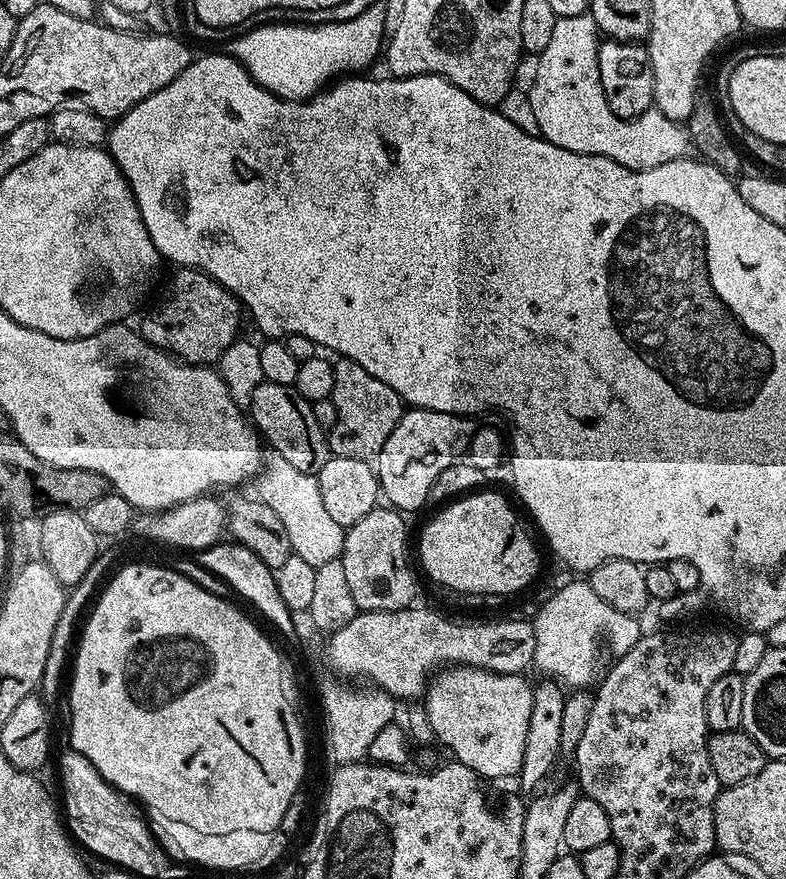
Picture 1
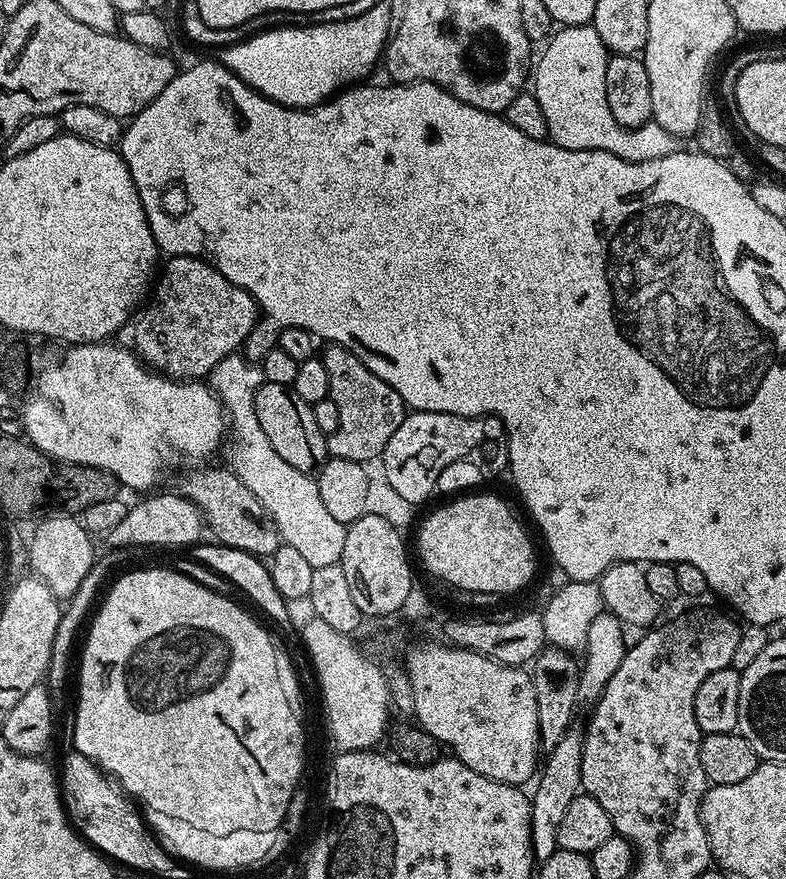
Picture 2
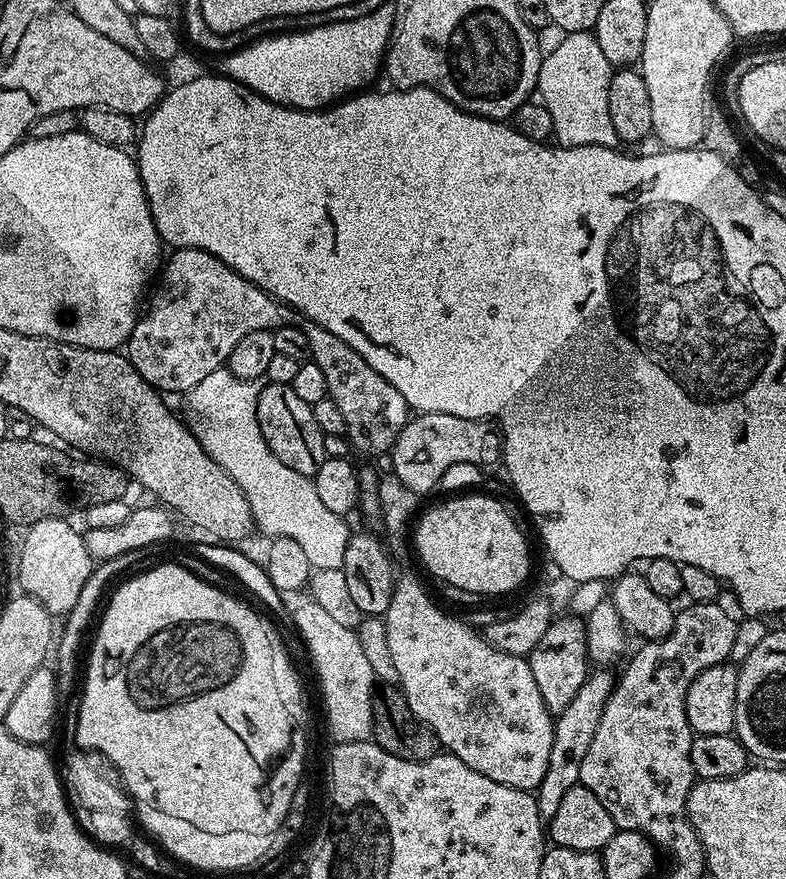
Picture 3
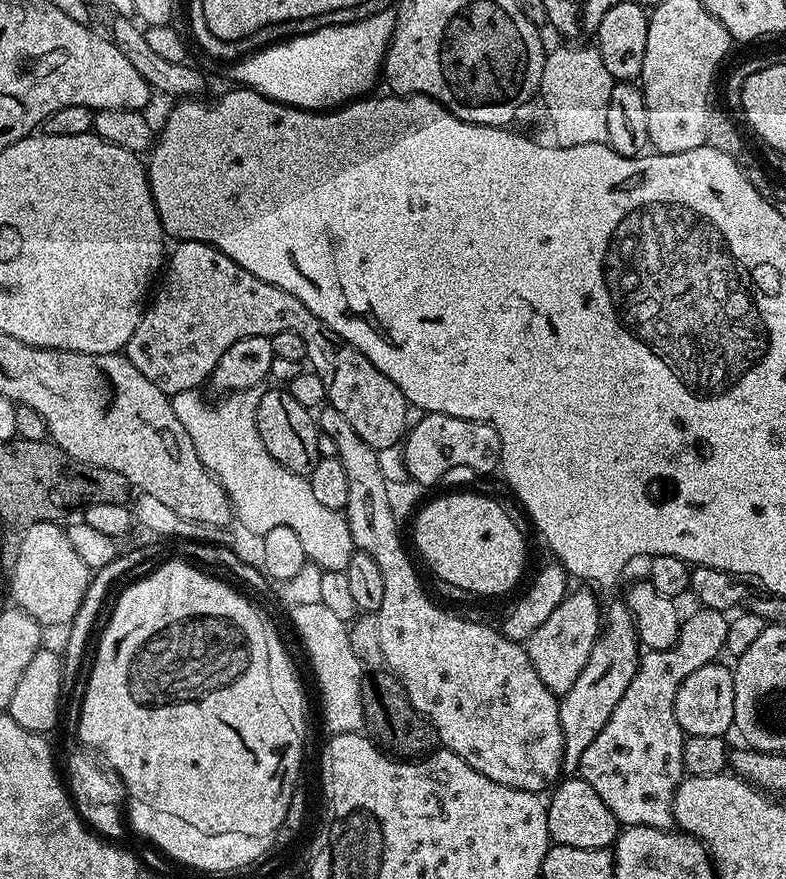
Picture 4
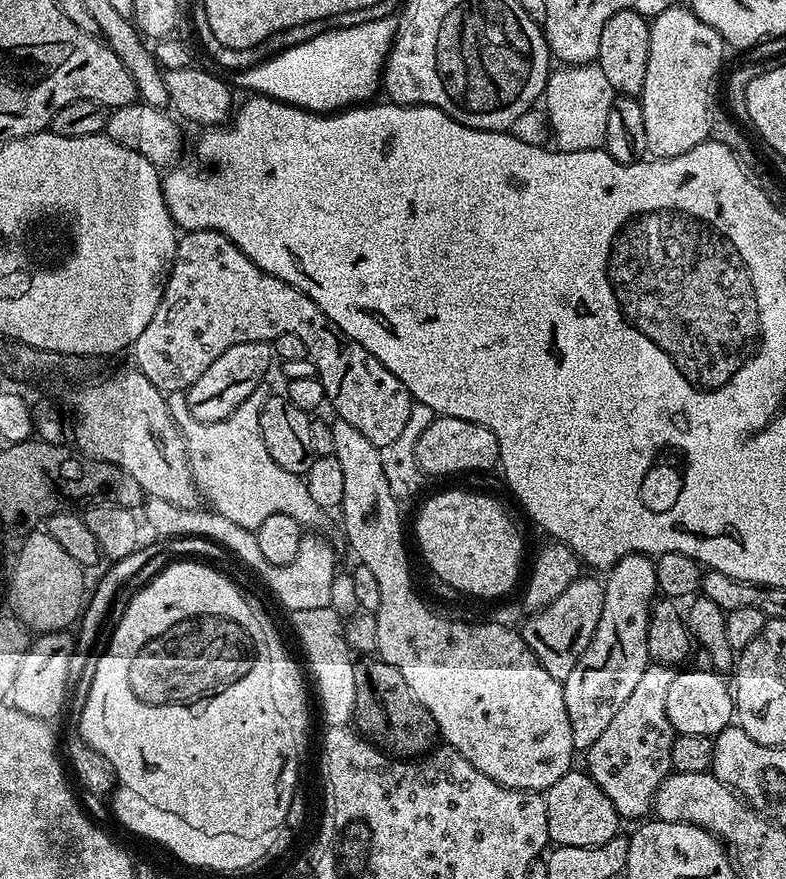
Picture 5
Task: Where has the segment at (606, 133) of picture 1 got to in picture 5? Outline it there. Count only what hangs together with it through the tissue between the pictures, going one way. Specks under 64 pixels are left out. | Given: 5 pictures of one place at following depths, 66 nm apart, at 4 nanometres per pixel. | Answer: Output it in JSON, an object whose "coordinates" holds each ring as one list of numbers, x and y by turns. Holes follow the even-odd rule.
{"coordinates":[[599,63,570,64,549,71,548,85,544,87,542,105,533,106,514,118,510,134,518,138,518,142,526,142,526,146,545,147,548,141,548,124,556,135,555,147,561,152,577,152,601,147,606,138,607,118,610,115,614,93,606,74,602,74]]}

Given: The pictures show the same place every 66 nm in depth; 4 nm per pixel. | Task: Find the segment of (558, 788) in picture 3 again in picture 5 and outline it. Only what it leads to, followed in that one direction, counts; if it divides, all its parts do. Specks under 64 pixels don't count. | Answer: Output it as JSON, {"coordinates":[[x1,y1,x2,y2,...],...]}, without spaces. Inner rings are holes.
{"coordinates":[[644,554,624,556,607,569,606,576,604,605,596,632,582,658,578,658,578,666,562,681,566,714,572,727,572,747,576,750,587,750,602,738,602,730,606,730,614,714,622,710,650,663,646,638,648,619,652,617,652,605,658,596,655,563]]}

